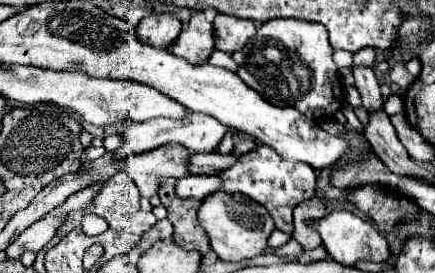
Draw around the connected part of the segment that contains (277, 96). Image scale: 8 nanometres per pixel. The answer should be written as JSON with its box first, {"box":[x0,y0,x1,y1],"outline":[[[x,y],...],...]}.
{"box":[232,19,344,119],"outline":[[[272,19],[266,21],[264,25],[258,27],[256,35],[252,37],[252,41],[248,41],[248,45],[244,49],[240,49],[238,53],[232,55],[232,59],[238,65],[236,75],[254,91],[258,91],[266,101],[270,101],[272,105],[280,105],[280,107],[296,107],[300,113],[304,113],[306,117],[314,119],[320,115],[326,115],[326,111],[330,111],[332,105],[332,115],[342,107],[342,99],[344,99],[344,85],[338,79],[338,67],[332,61],[332,45],[328,41],[328,33],[324,29],[324,25],[320,23],[310,23],[310,21],[296,21],[296,19]]]}

